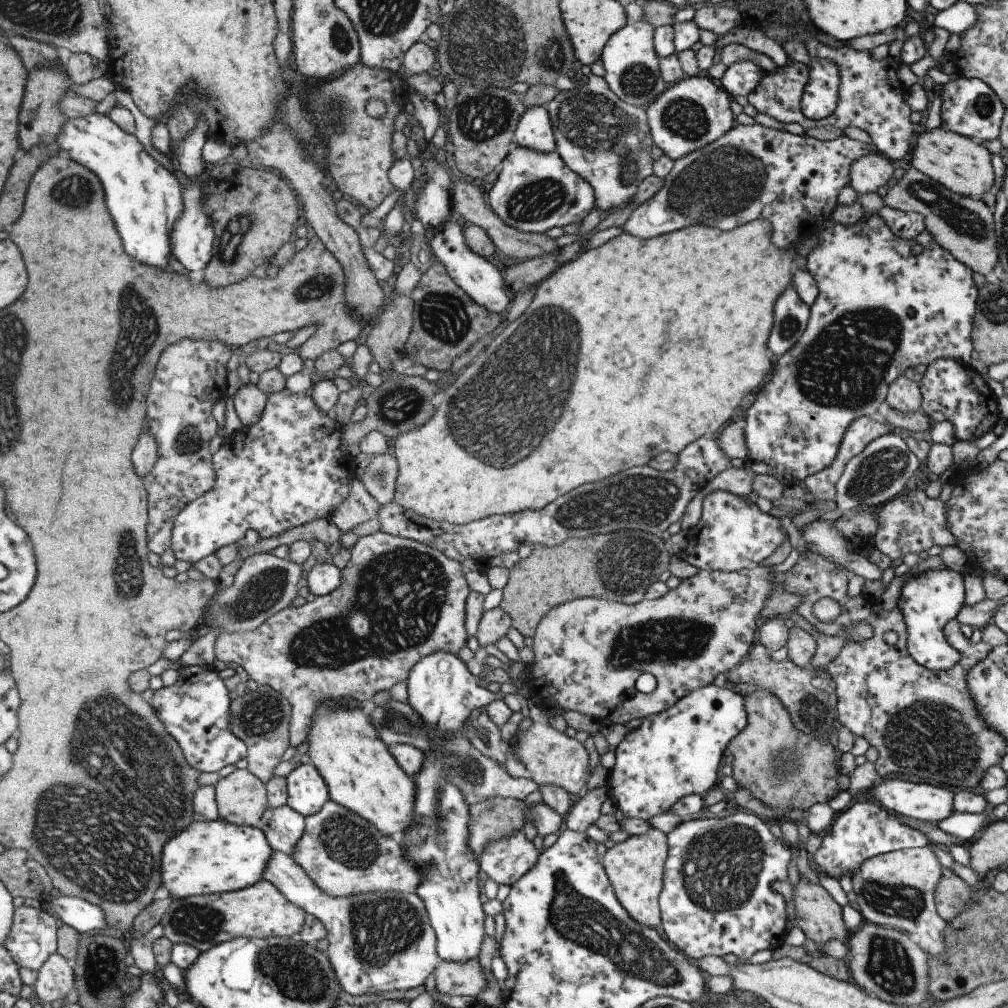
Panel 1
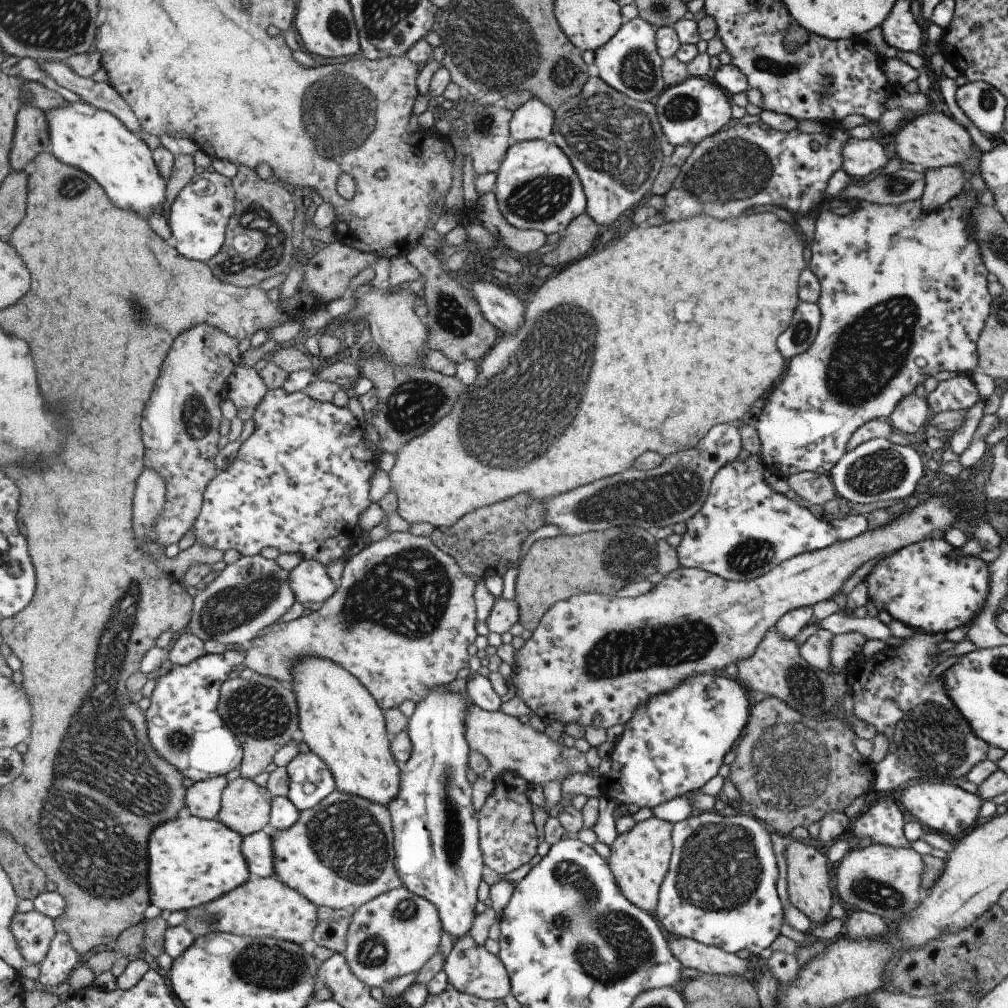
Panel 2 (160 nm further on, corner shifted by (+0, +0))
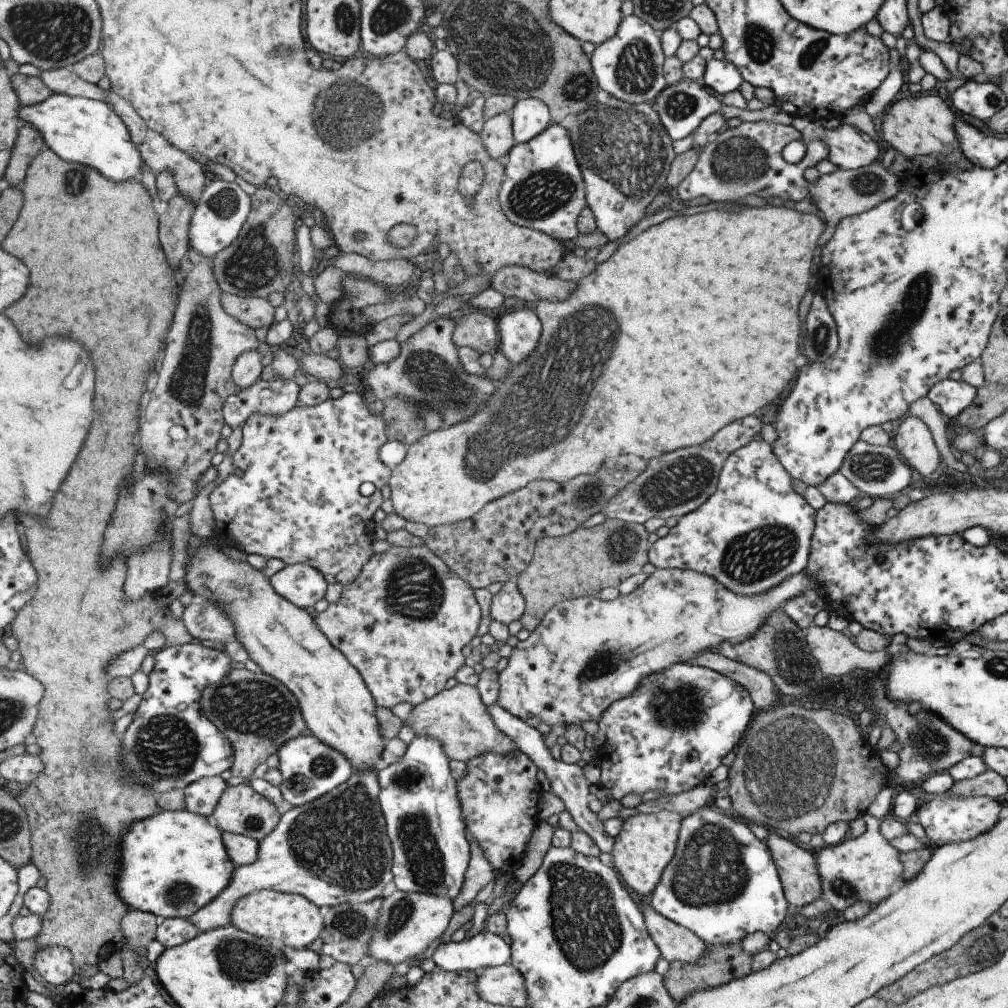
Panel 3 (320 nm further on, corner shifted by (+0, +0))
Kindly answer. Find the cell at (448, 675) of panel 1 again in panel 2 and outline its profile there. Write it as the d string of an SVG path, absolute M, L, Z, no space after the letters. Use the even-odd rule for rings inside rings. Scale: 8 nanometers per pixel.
M443 687L438 689L431 689L431 692L420 703L413 715L409 718L410 725L408 733L412 740L412 757L402 766L402 784L400 786L400 793L394 801L390 802L388 806L393 828L394 828L394 845L396 846L396 862L399 876L402 878L403 885L405 885L411 892L421 895L423 898L430 900L438 910L438 917L443 930L446 930L452 939L462 937L468 933L469 926L473 922L473 906L475 906L475 892L477 892L477 884L481 882L481 847L478 845L478 822L473 818L473 806L471 806L471 786L467 786L469 782L465 780L465 762L467 762L467 743L465 739L465 718L466 710L472 703L466 696L466 692L462 694L454 693L447 694L443 692Z

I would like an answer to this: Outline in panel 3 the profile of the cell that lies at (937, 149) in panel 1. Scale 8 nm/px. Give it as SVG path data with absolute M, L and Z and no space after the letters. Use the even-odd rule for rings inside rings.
M937 95L902 97L884 109L877 138L883 147L893 148L908 159L923 154L949 154L958 147L954 118L947 104Z

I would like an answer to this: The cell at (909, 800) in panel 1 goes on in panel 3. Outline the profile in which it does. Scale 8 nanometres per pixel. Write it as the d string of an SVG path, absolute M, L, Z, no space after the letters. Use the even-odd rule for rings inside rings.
M933 794L919 802L915 818L933 842L937 840L941 845L958 843L974 839L991 830L1000 819L1002 804L1001 801L989 797L945 797L944 794Z

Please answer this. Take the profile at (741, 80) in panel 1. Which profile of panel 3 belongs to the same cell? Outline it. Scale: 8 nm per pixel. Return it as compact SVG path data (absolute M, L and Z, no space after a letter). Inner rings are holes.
M710 59L706 62L701 82L717 96L737 89L742 78L739 71L725 59Z

